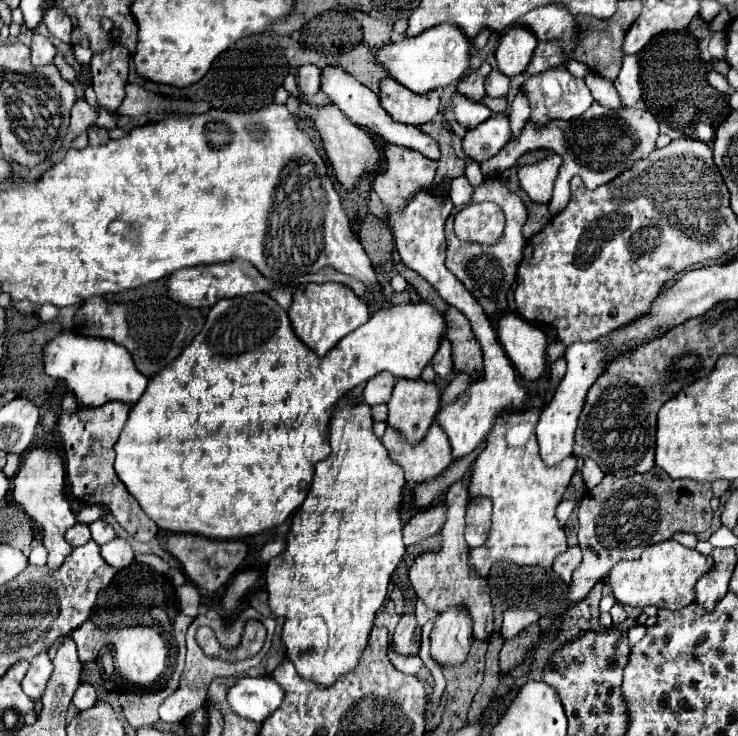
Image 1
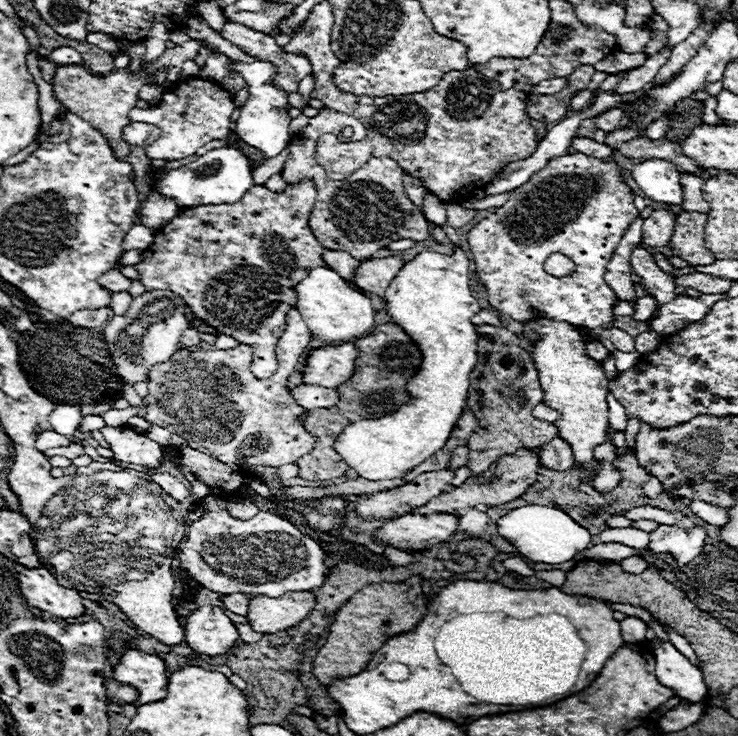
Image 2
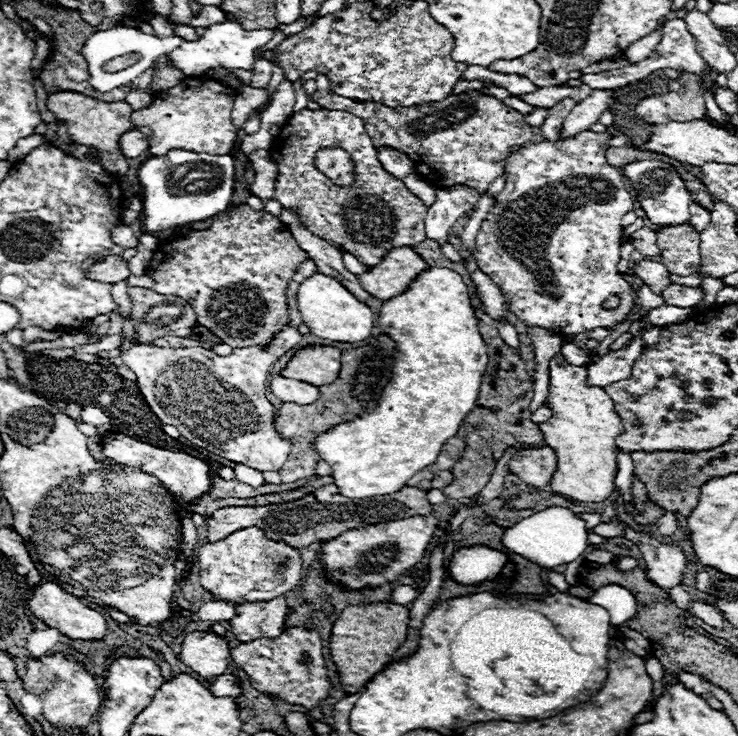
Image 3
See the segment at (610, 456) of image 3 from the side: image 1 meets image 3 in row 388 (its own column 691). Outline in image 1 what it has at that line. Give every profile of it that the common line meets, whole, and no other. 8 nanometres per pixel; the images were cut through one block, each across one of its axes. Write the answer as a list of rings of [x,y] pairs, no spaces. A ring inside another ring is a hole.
[[[668,540],[646,548],[640,560],[616,564],[608,576],[608,582],[612,586],[616,600],[626,606],[644,608],[654,604],[658,608],[680,610],[694,602],[696,582],[700,576],[710,572],[712,564],[714,560],[710,560],[710,556],[702,556],[698,550],[692,550],[674,540]]]

